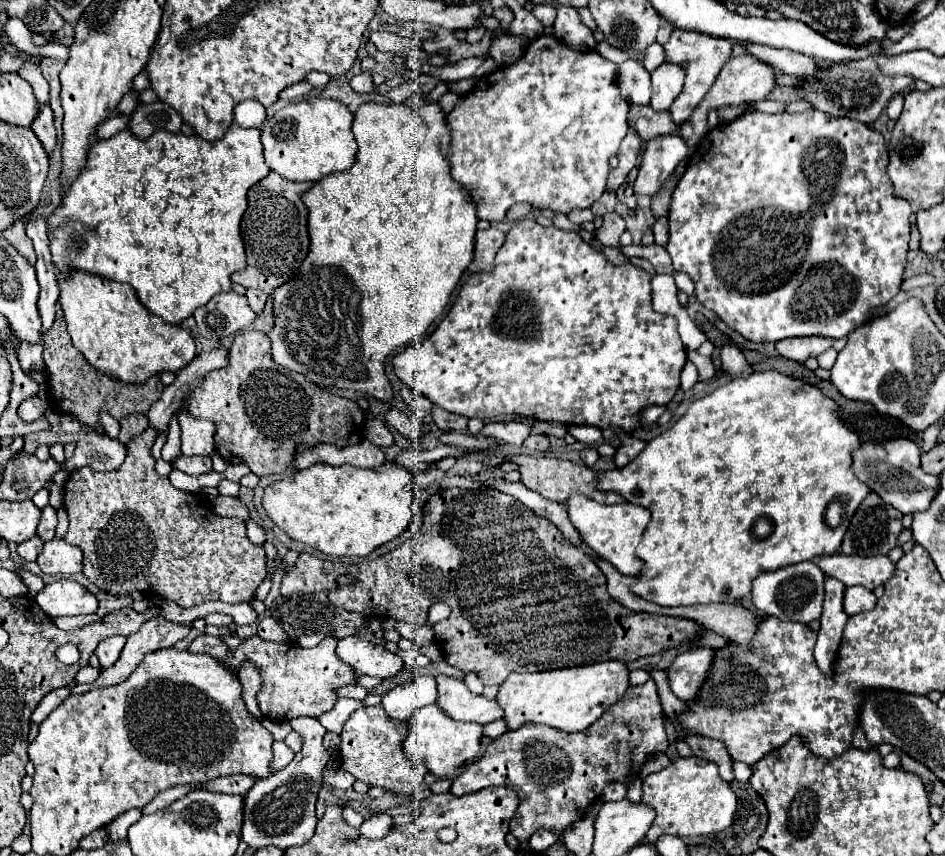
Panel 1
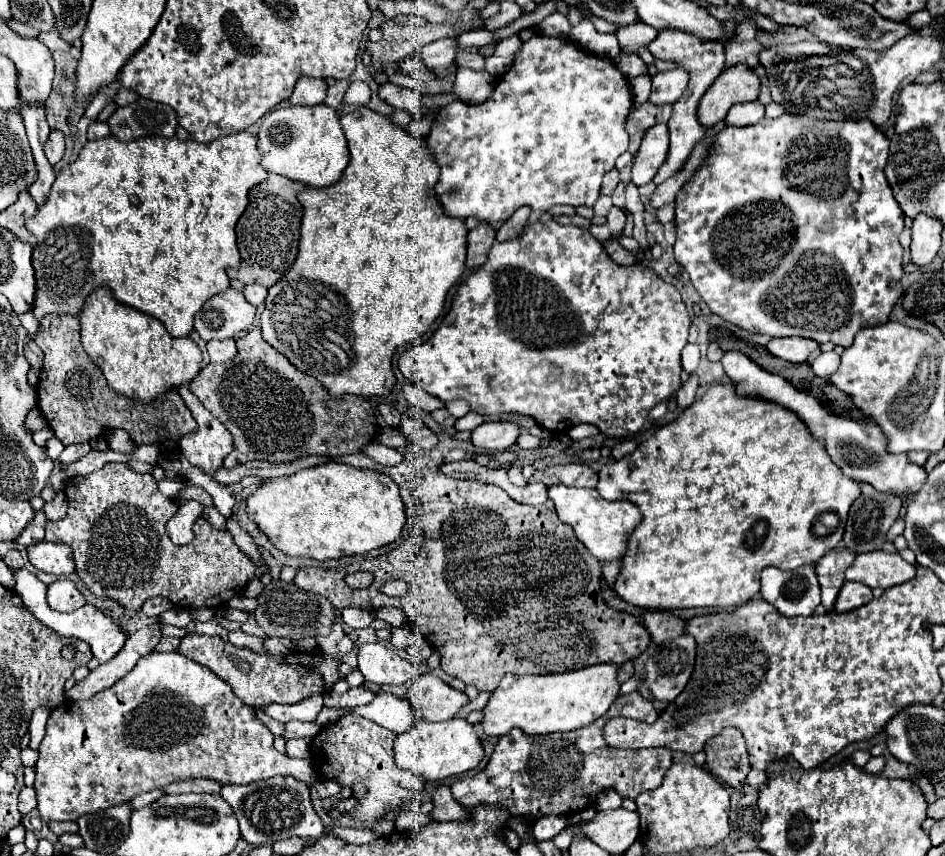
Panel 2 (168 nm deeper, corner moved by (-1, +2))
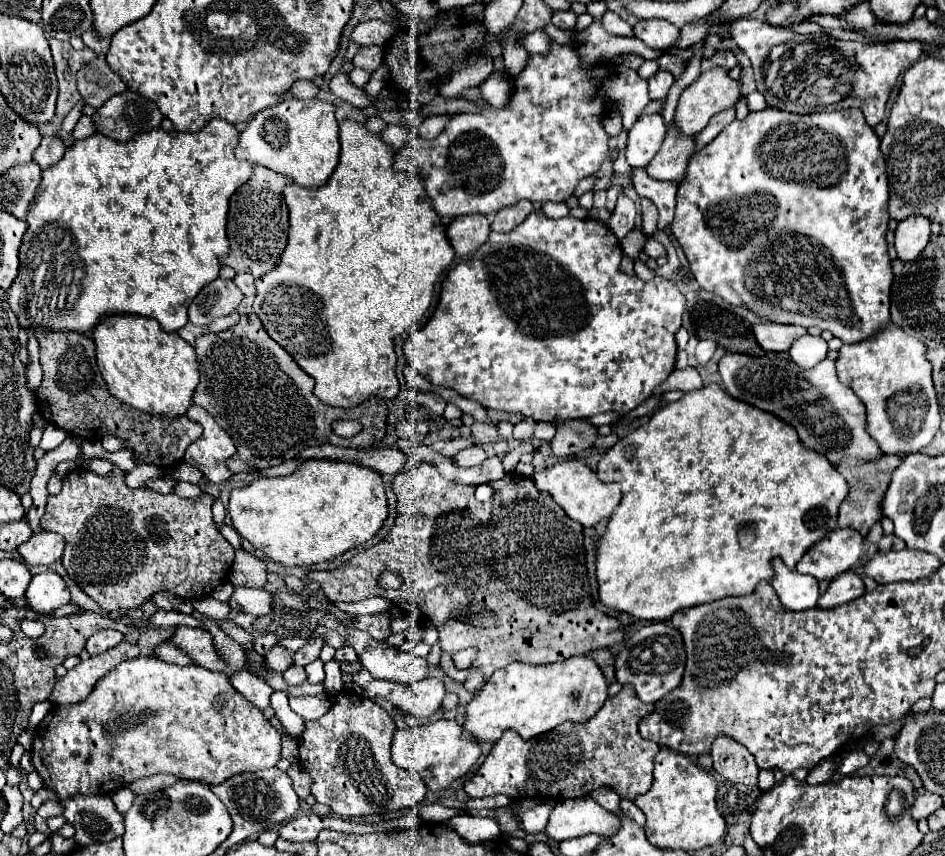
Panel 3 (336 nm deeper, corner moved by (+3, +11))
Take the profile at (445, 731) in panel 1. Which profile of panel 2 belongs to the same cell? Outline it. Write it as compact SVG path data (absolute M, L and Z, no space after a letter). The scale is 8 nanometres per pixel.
M461 718L445 722L421 722L413 724L413 730L407 730L395 738L395 764L397 768L411 770L421 776L425 782L439 782L443 778L463 774L473 770L483 760L483 744L475 734L475 728Z

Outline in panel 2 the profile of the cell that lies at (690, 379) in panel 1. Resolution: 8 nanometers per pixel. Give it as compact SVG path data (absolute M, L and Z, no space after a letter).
M687 344L687 346L683 348L681 360L683 360L683 370L695 372L695 368L697 368L697 364L699 364L699 348L697 348L697 344Z

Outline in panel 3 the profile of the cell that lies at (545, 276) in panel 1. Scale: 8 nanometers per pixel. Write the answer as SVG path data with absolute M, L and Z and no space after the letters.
M533 211L527 215L527 219L517 225L509 233L489 233L489 239L485 245L481 245L475 255L467 263L459 263L455 269L451 269L441 285L441 295L437 309L429 323L415 331L407 343L405 353L411 361L411 365L433 385L455 389L459 395L473 399L481 403L487 409L507 411L507 413L521 413L525 417L533 417L535 421L551 421L557 423L559 419L585 419L597 413L627 413L641 405L655 387L659 387L673 371L675 367L675 355L677 355L677 343L675 333L681 327L681 317L685 311L685 297L677 289L677 285L665 277L653 277L651 281L641 281L637 275L627 275L619 271L621 263L621 247L617 237L611 233L611 229L599 221L593 219L575 219L575 217L563 217L563 219L547 219L543 211Z

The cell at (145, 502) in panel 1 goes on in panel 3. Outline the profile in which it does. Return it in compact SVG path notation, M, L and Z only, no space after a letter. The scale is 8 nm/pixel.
M113 465L113 471L107 477L85 467L75 467L69 475L65 475L61 493L49 497L39 527L43 531L63 535L63 567L69 577L107 613L127 613L129 609L137 609L159 591L167 591L189 601L211 597L215 587L227 581L235 557L233 545L213 523L213 497L209 493L201 493L197 499L183 499L179 495L161 495L147 487L131 489L125 483L125 475L127 473L117 465Z

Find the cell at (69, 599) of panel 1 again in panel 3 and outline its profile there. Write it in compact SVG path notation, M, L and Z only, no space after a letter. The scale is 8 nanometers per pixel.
M43 571L35 575L25 591L25 597L29 607L37 613L49 613L71 601L65 579L53 571Z

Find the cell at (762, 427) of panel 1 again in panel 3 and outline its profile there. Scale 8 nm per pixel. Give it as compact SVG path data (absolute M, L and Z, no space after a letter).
M717 383L685 393L679 401L659 407L659 411L651 417L647 425L635 429L625 439L619 439L617 445L613 445L603 455L599 465L601 465L599 479L617 481L623 491L621 505L611 515L605 535L597 541L599 599L603 605L617 611L627 611L635 619L669 619L677 609L711 603L731 595L749 595L759 581L773 577L773 569L769 565L773 557L781 557L789 569L795 569L795 565L813 547L813 543L821 541L827 533L831 533L837 527L837 509L849 493L849 483L841 477L841 473L837 473L837 469L829 461L825 461L825 457L805 449L805 445L801 445L801 439L797 437L797 431L789 423L781 421L779 417L773 417L773 413L757 409L755 405L729 397L729 393L725 393Z

